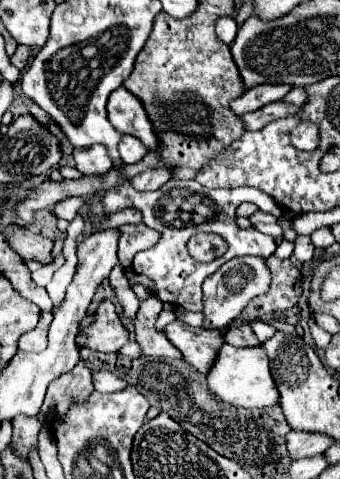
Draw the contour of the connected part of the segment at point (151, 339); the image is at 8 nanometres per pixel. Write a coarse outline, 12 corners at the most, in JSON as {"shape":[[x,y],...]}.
{"shape":[[155,296],[141,302],[135,342],[143,356],[181,360],[181,352],[155,330],[163,302]]}

